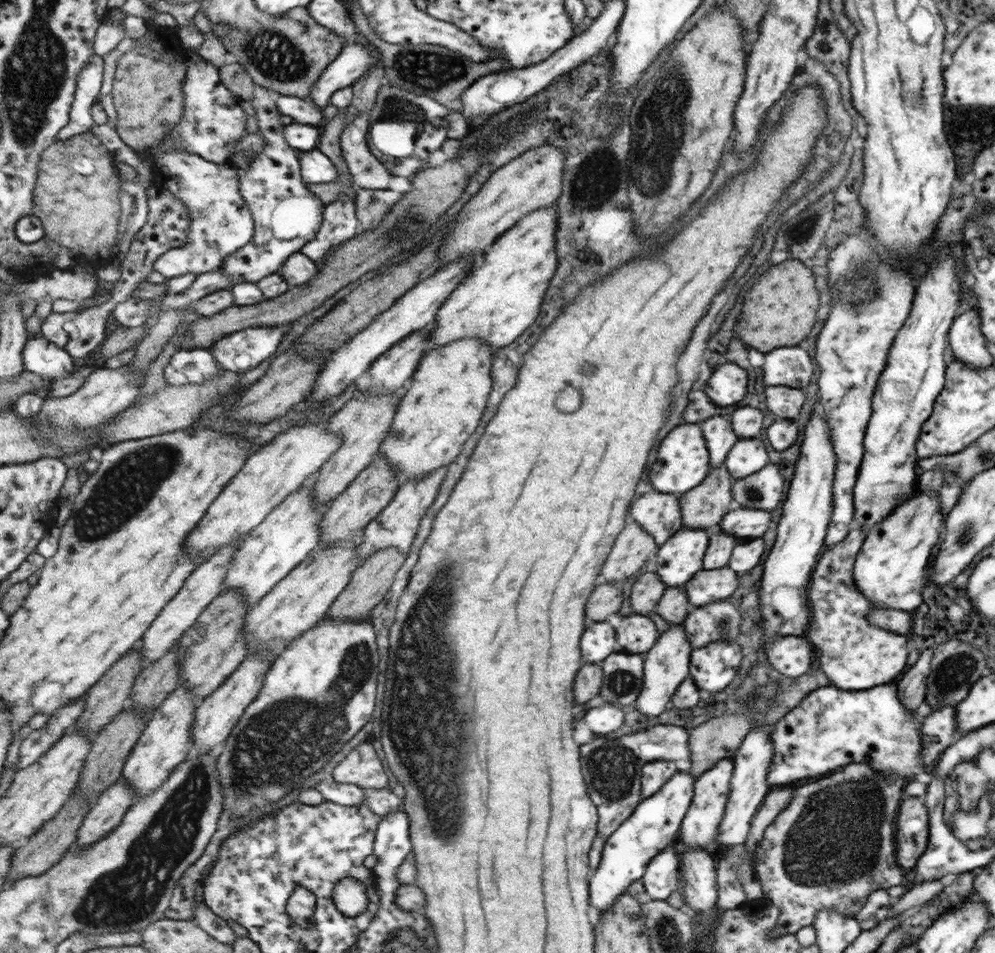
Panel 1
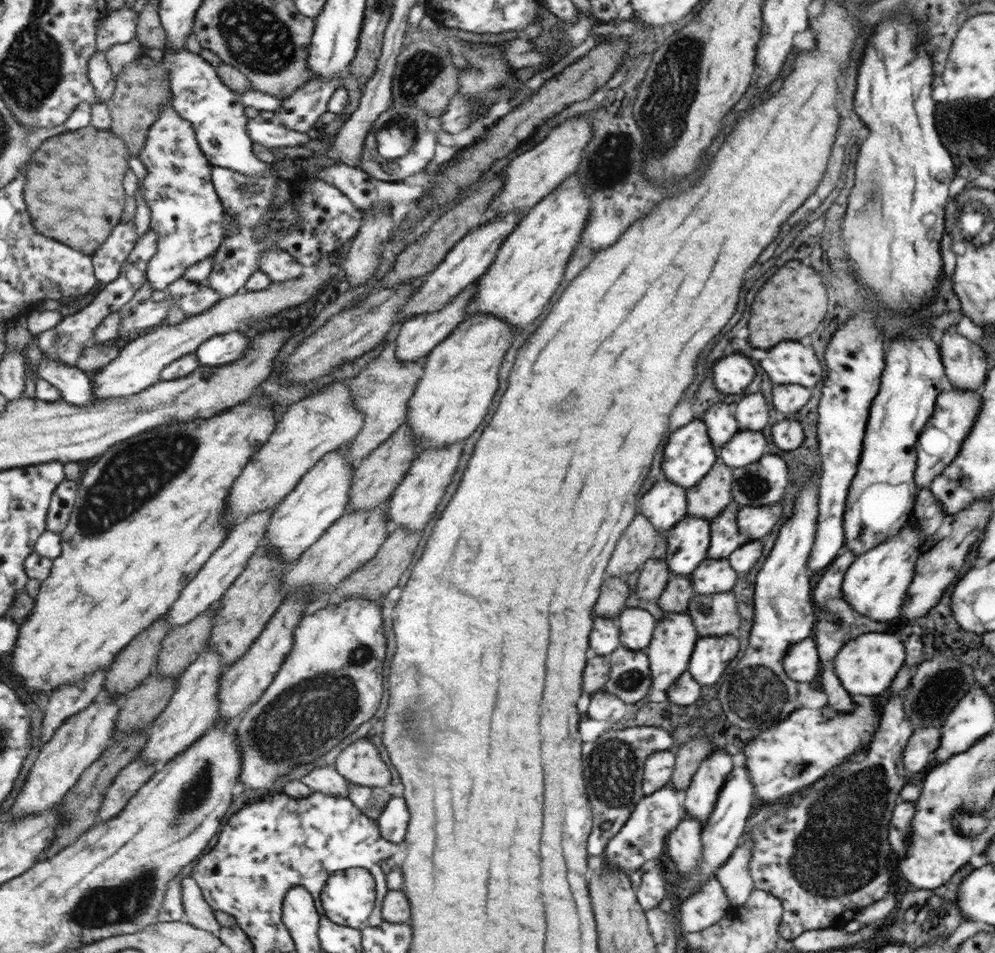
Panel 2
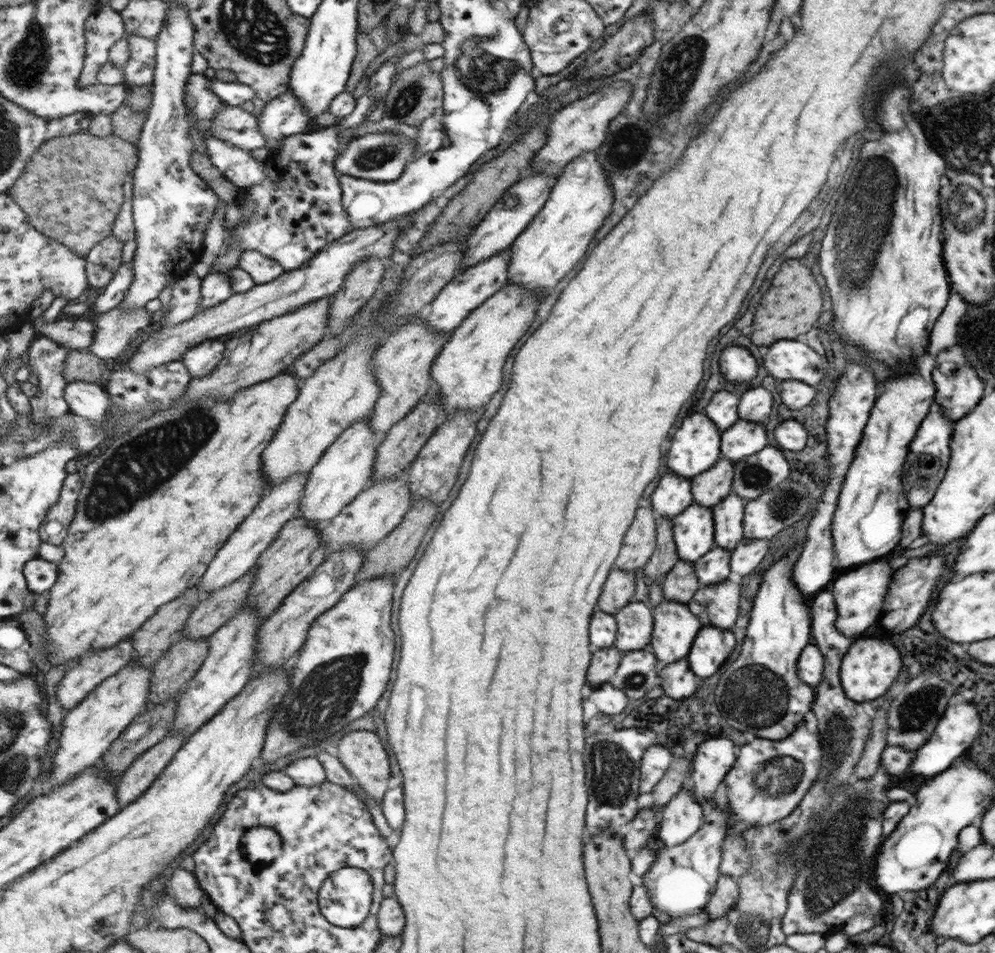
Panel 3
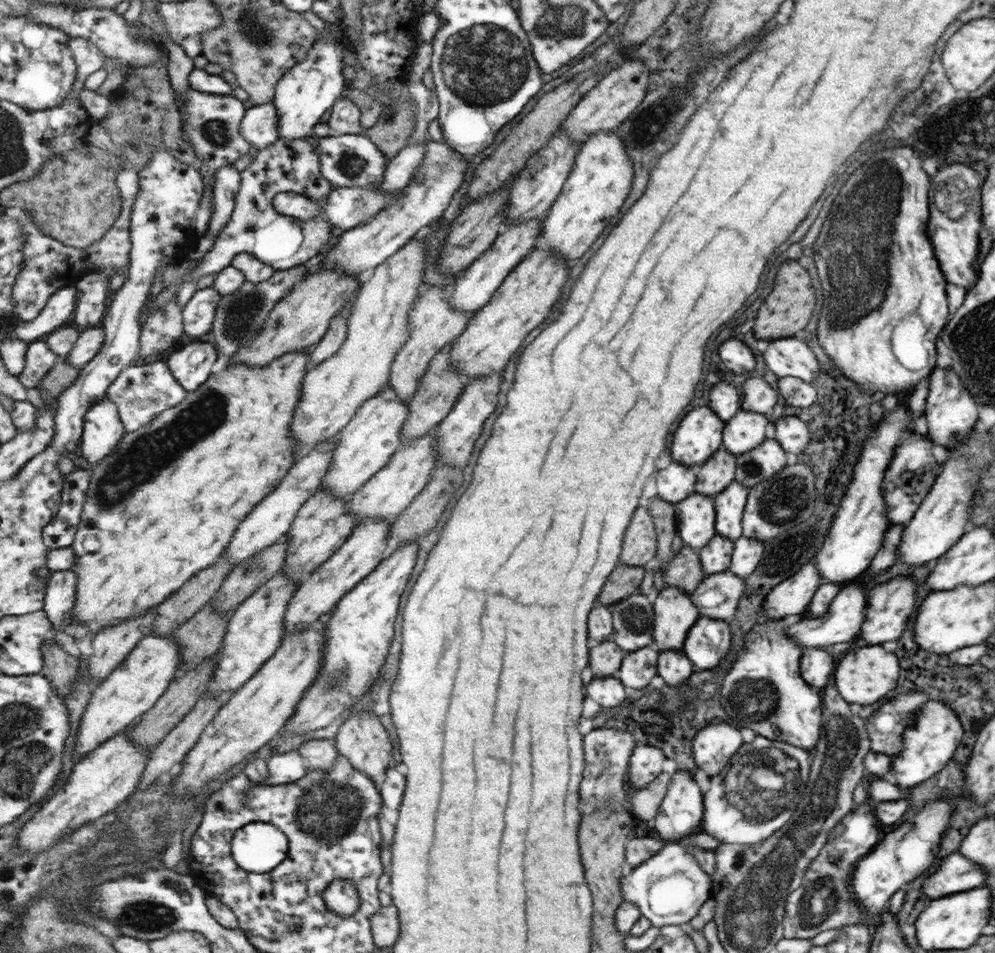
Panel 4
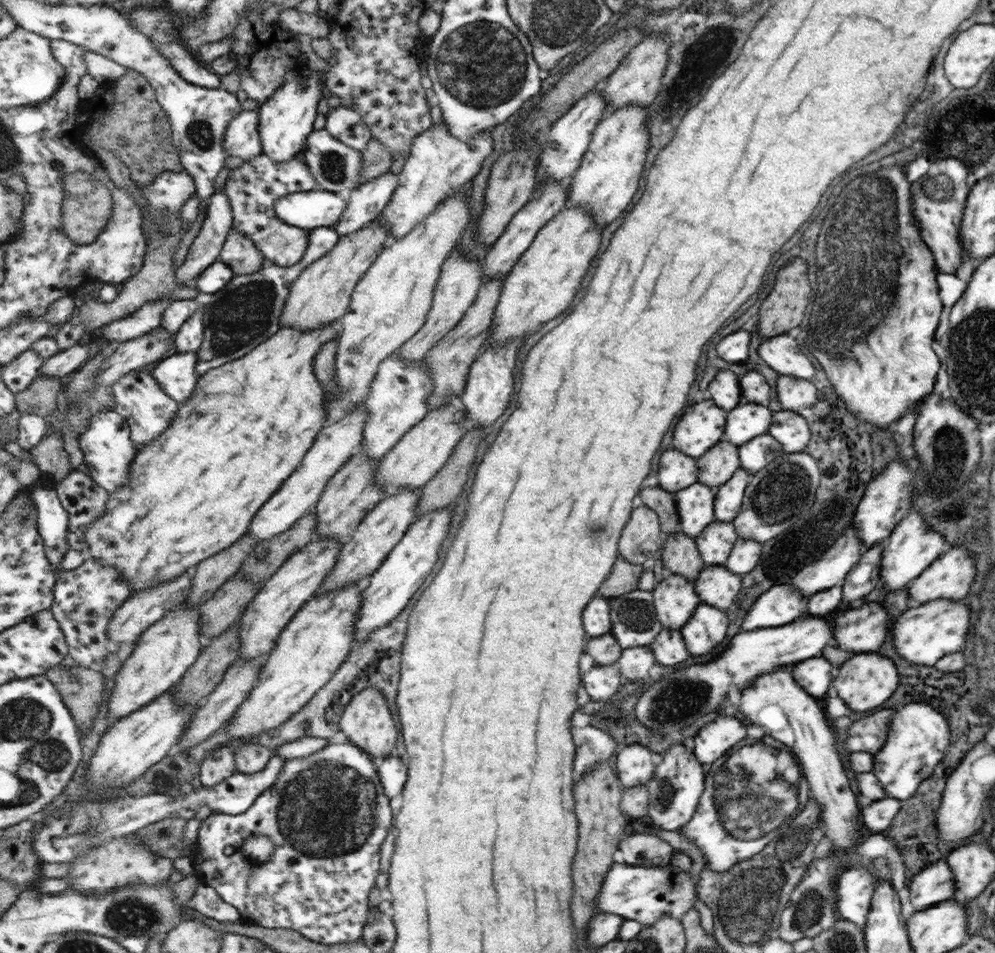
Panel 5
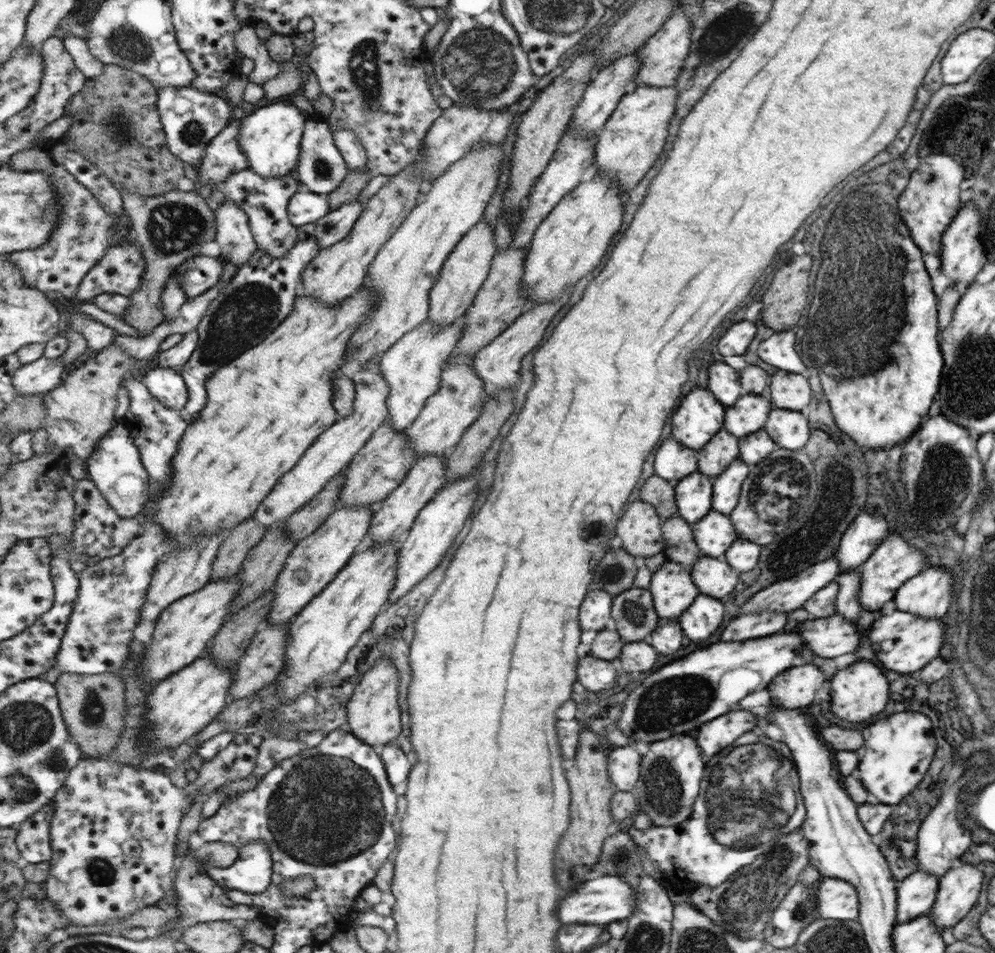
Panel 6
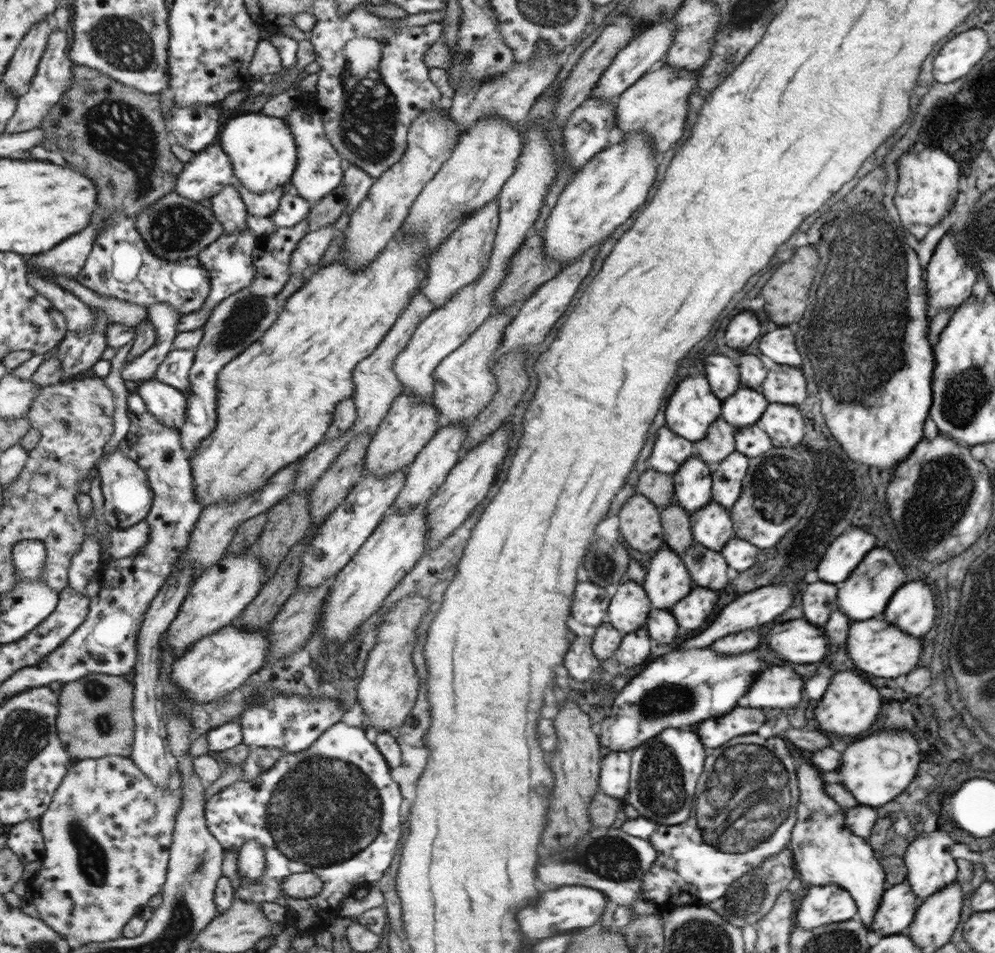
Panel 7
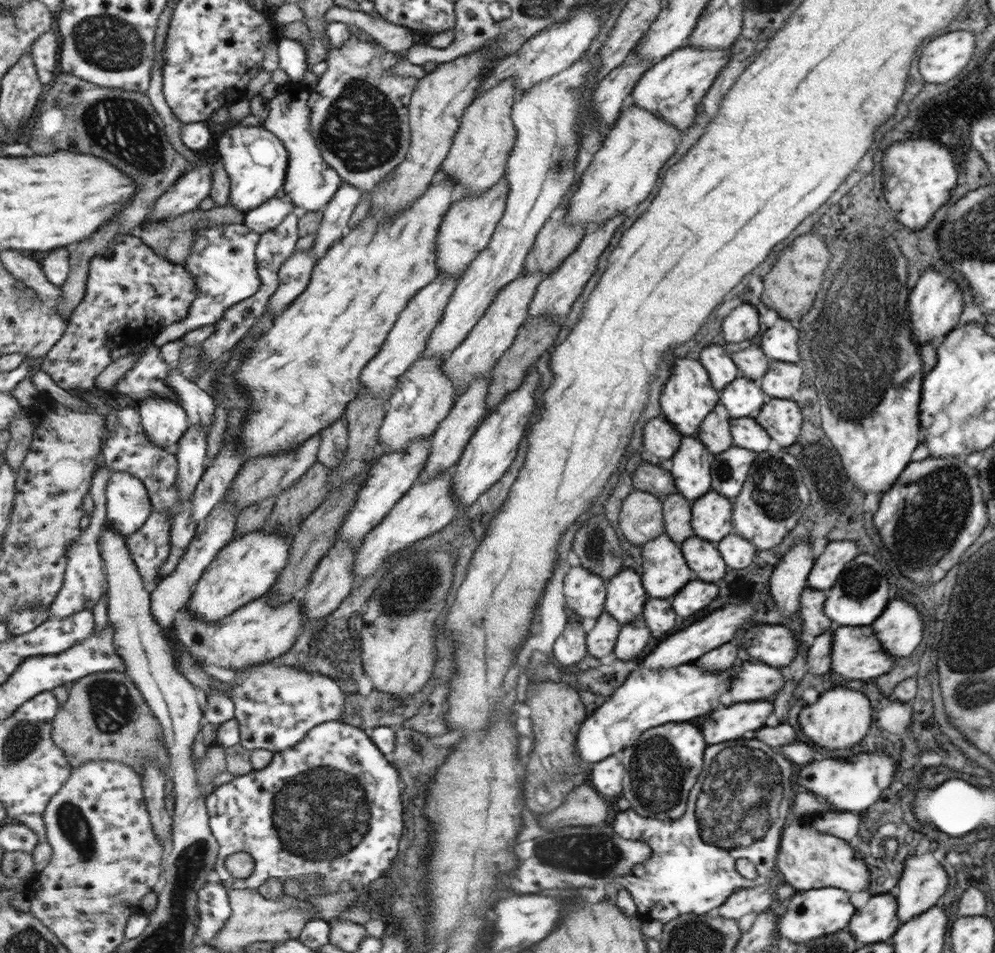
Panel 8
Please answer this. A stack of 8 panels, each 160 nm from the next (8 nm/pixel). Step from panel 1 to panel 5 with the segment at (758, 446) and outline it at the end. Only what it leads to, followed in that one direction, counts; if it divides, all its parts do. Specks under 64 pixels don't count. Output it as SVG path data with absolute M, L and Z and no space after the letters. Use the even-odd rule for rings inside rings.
M745 403L740 407L733 407L728 412L724 440L738 447L754 436L765 433L773 413L766 405Z

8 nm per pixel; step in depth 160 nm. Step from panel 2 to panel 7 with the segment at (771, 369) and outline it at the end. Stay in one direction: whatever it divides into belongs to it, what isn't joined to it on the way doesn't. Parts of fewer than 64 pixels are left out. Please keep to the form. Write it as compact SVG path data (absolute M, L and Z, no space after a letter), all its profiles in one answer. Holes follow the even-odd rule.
M777 328L773 332L763 334L757 344L761 357L768 363L799 366L799 354L795 350L793 334L789 328Z

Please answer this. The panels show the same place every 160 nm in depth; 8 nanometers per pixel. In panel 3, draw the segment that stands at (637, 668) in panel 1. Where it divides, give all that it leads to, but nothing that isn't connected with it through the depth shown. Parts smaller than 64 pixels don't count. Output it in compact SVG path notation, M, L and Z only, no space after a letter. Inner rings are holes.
M649 650L629 651L620 658L615 674L608 680L629 700L641 698L653 688L657 659Z

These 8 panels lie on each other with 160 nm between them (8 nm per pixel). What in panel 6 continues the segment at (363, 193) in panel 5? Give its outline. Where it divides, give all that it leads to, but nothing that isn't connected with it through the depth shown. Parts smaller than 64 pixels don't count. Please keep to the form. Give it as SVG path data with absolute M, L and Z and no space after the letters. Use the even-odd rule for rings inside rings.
M352 200L341 208L331 211L327 216L317 222L317 240L321 250L329 248L349 235L349 230L354 226L355 219L365 209L365 203Z

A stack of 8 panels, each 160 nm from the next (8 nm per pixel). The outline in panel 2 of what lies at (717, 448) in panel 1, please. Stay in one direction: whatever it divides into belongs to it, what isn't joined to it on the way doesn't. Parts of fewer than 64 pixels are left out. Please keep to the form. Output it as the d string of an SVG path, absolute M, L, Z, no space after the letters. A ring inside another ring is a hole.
M716 402L707 407L701 419L707 425L713 448L721 448L737 432L736 417L731 404Z

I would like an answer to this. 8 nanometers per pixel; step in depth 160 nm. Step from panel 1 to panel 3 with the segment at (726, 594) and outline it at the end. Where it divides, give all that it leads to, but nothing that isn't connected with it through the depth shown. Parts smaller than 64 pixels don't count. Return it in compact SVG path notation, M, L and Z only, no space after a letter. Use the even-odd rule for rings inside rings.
M713 548L713 552L705 556L705 560L692 563L702 586L724 583L731 571L731 552L724 548Z

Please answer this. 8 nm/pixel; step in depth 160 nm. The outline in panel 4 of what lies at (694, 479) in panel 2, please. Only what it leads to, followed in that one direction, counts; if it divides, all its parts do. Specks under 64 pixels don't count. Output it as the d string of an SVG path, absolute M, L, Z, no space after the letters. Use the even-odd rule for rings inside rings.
M708 407L690 409L673 434L669 456L686 467L702 465L722 445L723 421Z

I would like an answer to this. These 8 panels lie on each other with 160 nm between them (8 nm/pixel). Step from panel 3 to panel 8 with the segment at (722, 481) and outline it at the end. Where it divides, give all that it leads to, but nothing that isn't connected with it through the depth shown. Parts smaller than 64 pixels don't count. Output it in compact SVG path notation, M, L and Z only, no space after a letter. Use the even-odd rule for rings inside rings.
M719 400L717 408L712 409L713 416L701 424L701 432L696 432L695 437L716 456L732 446L731 417Z

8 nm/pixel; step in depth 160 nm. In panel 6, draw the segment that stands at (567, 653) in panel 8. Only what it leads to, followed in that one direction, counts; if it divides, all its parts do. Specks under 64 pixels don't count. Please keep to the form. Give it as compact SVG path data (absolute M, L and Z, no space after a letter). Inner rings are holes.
M585 655L580 658L576 668L577 682L580 682L587 692L599 692L616 685L619 669L611 661Z

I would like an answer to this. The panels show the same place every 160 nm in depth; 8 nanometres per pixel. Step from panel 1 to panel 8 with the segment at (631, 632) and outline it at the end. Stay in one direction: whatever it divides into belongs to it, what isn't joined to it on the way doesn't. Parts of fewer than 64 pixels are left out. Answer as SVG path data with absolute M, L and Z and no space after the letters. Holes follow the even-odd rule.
M629 568L617 572L612 579L604 582L605 613L620 625L641 617L645 608L645 592L641 588L641 577Z

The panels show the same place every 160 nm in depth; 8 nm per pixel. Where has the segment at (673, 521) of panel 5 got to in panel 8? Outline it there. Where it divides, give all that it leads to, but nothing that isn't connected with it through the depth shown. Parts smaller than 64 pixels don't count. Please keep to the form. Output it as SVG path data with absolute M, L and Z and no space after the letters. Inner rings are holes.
M639 462L631 476L632 487L638 491L651 493L657 498L665 498L675 493L672 473L666 465L654 465L647 462Z

